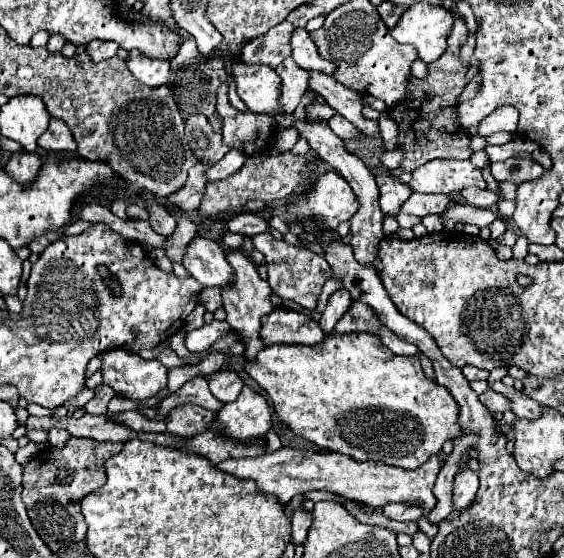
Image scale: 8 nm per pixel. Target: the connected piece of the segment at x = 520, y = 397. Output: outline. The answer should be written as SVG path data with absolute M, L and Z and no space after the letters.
M496 381L490 385L492 391L496 393L502 393L510 399L512 403L512 413L516 417L526 417L526 419L538 419L542 415L542 405L540 403L534 403L534 399L526 397L522 391L514 389L514 387L506 387L502 381Z

